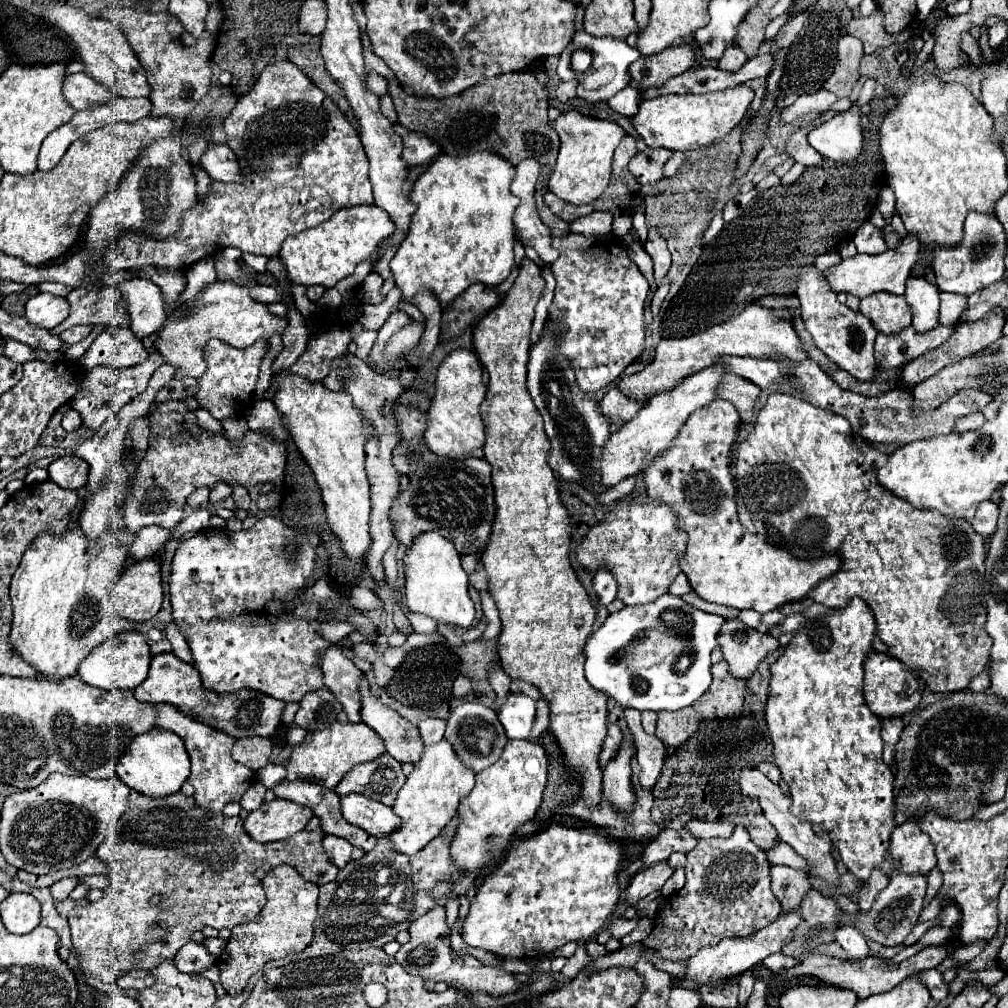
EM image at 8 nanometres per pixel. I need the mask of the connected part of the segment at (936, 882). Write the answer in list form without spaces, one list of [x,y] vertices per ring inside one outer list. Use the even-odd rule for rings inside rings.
[[[933,867],[933,869],[929,871],[927,879],[929,879],[929,885],[927,885],[927,895],[925,895],[925,905],[937,895],[937,891],[939,891],[939,887],[941,887],[941,883],[943,883],[941,869],[939,869],[939,867]]]

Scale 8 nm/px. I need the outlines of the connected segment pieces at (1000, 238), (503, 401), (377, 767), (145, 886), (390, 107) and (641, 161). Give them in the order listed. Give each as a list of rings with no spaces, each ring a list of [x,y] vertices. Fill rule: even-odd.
[[[969,213],[965,219],[965,237],[961,245],[951,247],[951,249],[937,247],[933,253],[935,253],[933,271],[935,271],[935,283],[939,291],[955,293],[955,295],[971,295],[1003,277],[1005,273],[1005,263],[1003,263],[1005,231],[995,215]]]
[[[523,259],[519,265],[519,275],[509,289],[509,293],[501,299],[497,307],[493,307],[475,327],[473,345],[479,361],[489,371],[489,389],[487,397],[481,403],[481,417],[485,423],[485,459],[491,463],[491,479],[495,487],[495,503],[497,515],[493,523],[493,533],[487,549],[483,551],[483,567],[489,575],[489,593],[495,599],[501,617],[501,635],[499,635],[499,657],[503,663],[503,671],[511,679],[523,679],[539,687],[541,695],[549,699],[551,707],[551,731],[559,741],[559,747],[565,755],[565,763],[581,777],[583,795],[589,805],[597,805],[601,799],[601,777],[603,771],[597,765],[597,755],[601,753],[601,745],[607,735],[607,695],[593,689],[585,679],[585,655],[583,647],[587,637],[591,635],[591,627],[595,623],[597,611],[589,601],[585,587],[579,583],[575,569],[569,561],[569,547],[573,537],[571,517],[565,505],[559,499],[559,481],[555,479],[547,457],[551,451],[551,443],[543,431],[541,415],[533,407],[533,399],[527,391],[527,359],[529,359],[529,335],[535,317],[535,305],[545,287],[545,279],[541,275],[541,265],[531,259]]]
[[[381,755],[375,761],[353,767],[335,789],[339,797],[349,793],[361,793],[373,801],[393,807],[397,791],[405,783],[401,763],[391,755]]]
[[[131,791],[129,805],[119,819],[115,837],[105,839],[97,849],[97,857],[101,857],[111,867],[109,887],[99,901],[87,903],[85,907],[77,905],[69,911],[73,951],[79,957],[81,973],[85,977],[95,977],[111,985],[121,975],[133,969],[153,971],[159,963],[173,959],[177,951],[191,941],[191,935],[195,931],[201,931],[203,927],[213,927],[221,931],[251,921],[265,907],[261,881],[267,877],[269,871],[279,865],[295,867],[299,875],[307,877],[307,881],[317,885],[333,881],[339,869],[327,861],[321,839],[323,835],[313,835],[313,831],[301,831],[291,835],[287,841],[257,843],[245,833],[243,821],[239,817],[207,813],[197,807],[193,797],[175,793],[161,799],[151,799]],[[151,895],[161,895],[163,901],[159,905],[151,905]],[[155,925],[159,925],[165,935],[149,939],[149,931]]]
[[[386,94],[380,98],[380,109],[383,115],[385,115],[392,123],[397,122],[397,113],[390,94]]]
[[[651,149],[637,153],[629,161],[629,171],[637,177],[641,185],[657,185],[663,179],[663,165],[671,157],[669,149]]]

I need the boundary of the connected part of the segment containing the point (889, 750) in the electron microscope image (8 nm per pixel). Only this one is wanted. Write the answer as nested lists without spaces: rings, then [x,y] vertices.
[[[883,719],[883,759],[887,765],[893,765],[895,761],[895,745],[899,741],[899,735],[903,731],[903,719]]]

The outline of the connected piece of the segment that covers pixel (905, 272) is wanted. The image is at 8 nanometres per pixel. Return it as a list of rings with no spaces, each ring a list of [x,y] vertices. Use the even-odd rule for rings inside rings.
[[[909,233],[897,249],[889,249],[881,255],[855,255],[855,257],[849,257],[849,259],[841,259],[839,265],[823,269],[821,277],[829,283],[831,291],[855,295],[859,299],[863,299],[871,293],[879,293],[879,291],[887,291],[887,293],[893,293],[893,295],[903,295],[905,293],[905,281],[911,275],[911,267],[919,259],[921,247],[923,245],[915,239],[915,235]]]

